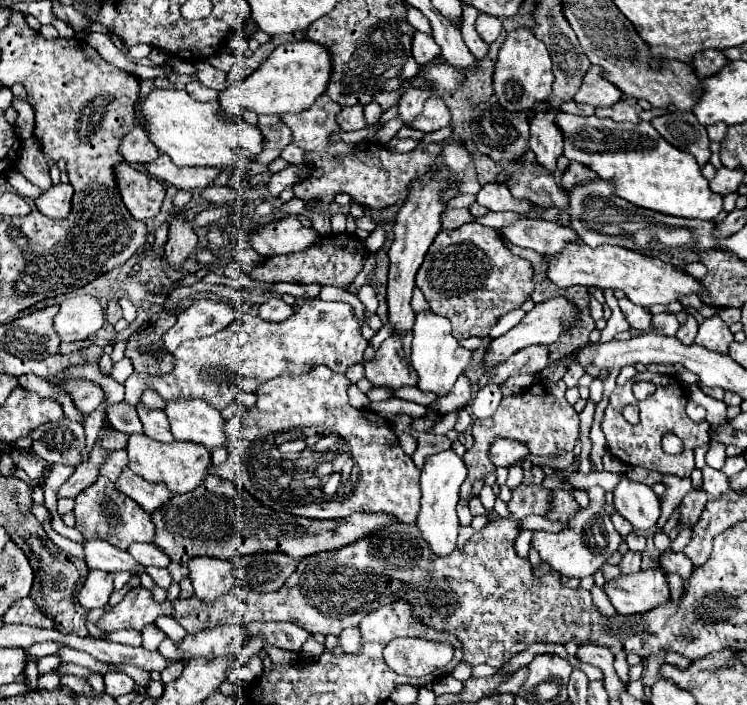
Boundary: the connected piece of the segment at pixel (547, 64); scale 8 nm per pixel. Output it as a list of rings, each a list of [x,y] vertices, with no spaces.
[[[517,29],[507,35],[499,49],[499,57],[495,63],[493,73],[493,89],[499,103],[507,111],[523,111],[531,113],[537,103],[543,103],[551,95],[553,85],[553,71],[551,71],[551,57],[543,45],[529,29]]]

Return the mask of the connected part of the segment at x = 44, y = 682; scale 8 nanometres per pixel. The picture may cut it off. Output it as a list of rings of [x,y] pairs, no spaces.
[[[55,669],[55,671],[47,673],[47,675],[41,675],[37,687],[39,689],[55,689],[59,683],[61,683],[61,673]]]

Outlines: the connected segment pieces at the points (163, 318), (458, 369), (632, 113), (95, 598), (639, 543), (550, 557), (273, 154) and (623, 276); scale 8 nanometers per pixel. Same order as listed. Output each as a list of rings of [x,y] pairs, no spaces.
[[[179,308],[166,310],[163,313],[157,313],[155,317],[151,317],[145,325],[141,325],[127,341],[127,349],[125,349],[125,355],[133,361],[133,367],[137,373],[141,375],[167,375],[171,373],[173,369],[173,361],[171,357],[167,357],[167,353],[163,351],[163,341],[161,341],[161,335],[164,335],[177,320],[179,314]]]
[[[421,311],[417,313],[415,325],[413,325],[413,349],[411,349],[411,365],[419,375],[419,389],[421,391],[433,391],[437,395],[445,395],[455,385],[457,377],[465,371],[465,367],[471,363],[473,351],[461,347],[455,337],[451,335],[451,323],[435,315],[433,311]]]
[[[623,97],[621,101],[617,101],[613,107],[607,107],[607,109],[595,109],[595,115],[597,117],[609,117],[613,121],[629,121],[629,123],[639,123],[639,113],[643,109],[637,105],[635,99],[627,99]]]
[[[89,571],[87,581],[85,581],[81,593],[77,595],[77,599],[85,609],[95,609],[95,607],[103,607],[107,603],[111,591],[113,591],[113,575],[111,573]]]
[[[631,531],[631,533],[629,533],[629,537],[625,539],[625,543],[629,545],[629,549],[631,549],[631,551],[641,553],[641,551],[645,549],[645,535],[643,535],[643,533],[637,533],[637,531]]]
[[[589,487],[587,493],[591,499],[589,507],[581,509],[563,531],[559,531],[559,533],[551,533],[551,531],[543,531],[543,529],[533,531],[531,547],[539,553],[543,563],[549,563],[563,577],[583,579],[587,575],[597,573],[599,567],[617,551],[619,543],[623,541],[621,535],[615,531],[611,517],[603,511],[605,489],[603,487]]]
[[[259,115],[257,127],[261,129],[265,143],[263,151],[255,157],[255,161],[261,165],[269,165],[281,155],[283,147],[291,143],[291,129],[287,129],[283,121],[279,121],[279,115]]]
[[[567,245],[565,251],[553,259],[549,257],[549,279],[555,281],[559,287],[573,287],[573,285],[595,285],[599,289],[623,289],[627,293],[627,299],[631,299],[635,305],[641,305],[645,309],[653,305],[669,305],[679,303],[679,297],[683,295],[699,295],[703,293],[703,287],[697,279],[693,279],[685,269],[677,269],[669,263],[663,263],[661,259],[647,257],[623,247],[613,245],[601,245],[597,249],[591,249],[587,245]]]

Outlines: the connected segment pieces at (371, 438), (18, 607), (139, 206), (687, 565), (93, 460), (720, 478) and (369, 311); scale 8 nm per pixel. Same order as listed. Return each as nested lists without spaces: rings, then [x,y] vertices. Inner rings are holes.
[[[315,365],[299,375],[283,373],[281,377],[269,379],[255,393],[257,405],[227,421],[229,459],[225,465],[213,467],[211,473],[235,481],[243,491],[253,493],[267,507],[291,515],[343,519],[355,511],[383,511],[399,517],[403,523],[415,523],[421,507],[419,469],[401,449],[399,439],[387,421],[369,409],[365,411],[349,405],[349,385],[351,381],[347,381],[343,373],[335,373],[325,365]]]
[[[31,597],[17,601],[7,613],[5,613],[5,623],[25,623],[25,625],[33,625],[33,627],[41,627],[41,629],[53,629],[55,623],[43,615],[43,611],[35,605],[35,601]]]
[[[127,163],[115,165],[115,181],[121,201],[135,219],[155,217],[165,199],[165,185]]]
[[[673,551],[661,553],[661,569],[669,573],[677,573],[683,581],[691,579],[691,573],[693,573],[691,561],[683,553],[673,553]]]
[[[97,439],[89,453],[89,459],[83,465],[79,465],[75,469],[75,473],[61,485],[57,497],[75,497],[79,491],[89,487],[99,477],[99,469],[103,467],[103,461],[107,461],[109,455],[111,455],[111,451],[107,451],[101,445],[101,439]]]
[[[703,467],[703,489],[711,495],[711,497],[723,497],[731,487],[729,487],[729,479],[725,473],[721,473],[719,469],[713,467]]]
[[[363,285],[359,288],[356,296],[365,306],[363,322],[366,323],[368,318],[376,313],[379,305],[376,292],[371,285]]]

